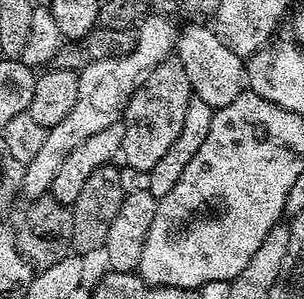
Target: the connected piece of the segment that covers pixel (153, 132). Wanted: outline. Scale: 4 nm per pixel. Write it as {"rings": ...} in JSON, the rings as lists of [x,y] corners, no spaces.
{"rings":[[[170,58],[151,69],[125,107],[125,129],[119,153],[120,159],[125,159],[124,167],[150,172],[179,138],[187,106],[193,98],[191,78],[187,78],[187,70],[183,70],[180,60]]]}

